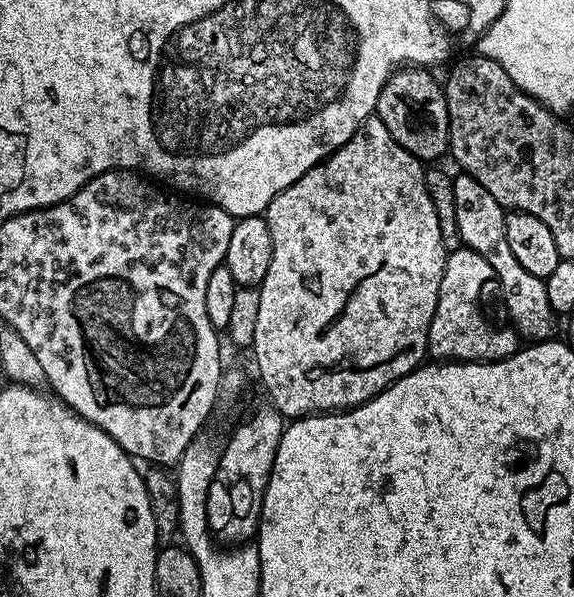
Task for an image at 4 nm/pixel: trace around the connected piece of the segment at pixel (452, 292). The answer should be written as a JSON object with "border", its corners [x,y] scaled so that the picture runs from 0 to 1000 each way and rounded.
{"border":[[[798,414],[775,432],[772,447],[772,467],[765,481],[765,501],[758,514],[758,528],[751,534],[747,549],[746,596],[754,601],[774,601],[775,605],[875,605],[890,595],[897,595],[904,583],[904,566],[899,551],[880,544],[857,544],[845,533],[845,524],[838,519],[838,489],[845,484],[850,471],[861,469],[855,454],[855,441],[841,434],[828,420],[808,414]]]}

